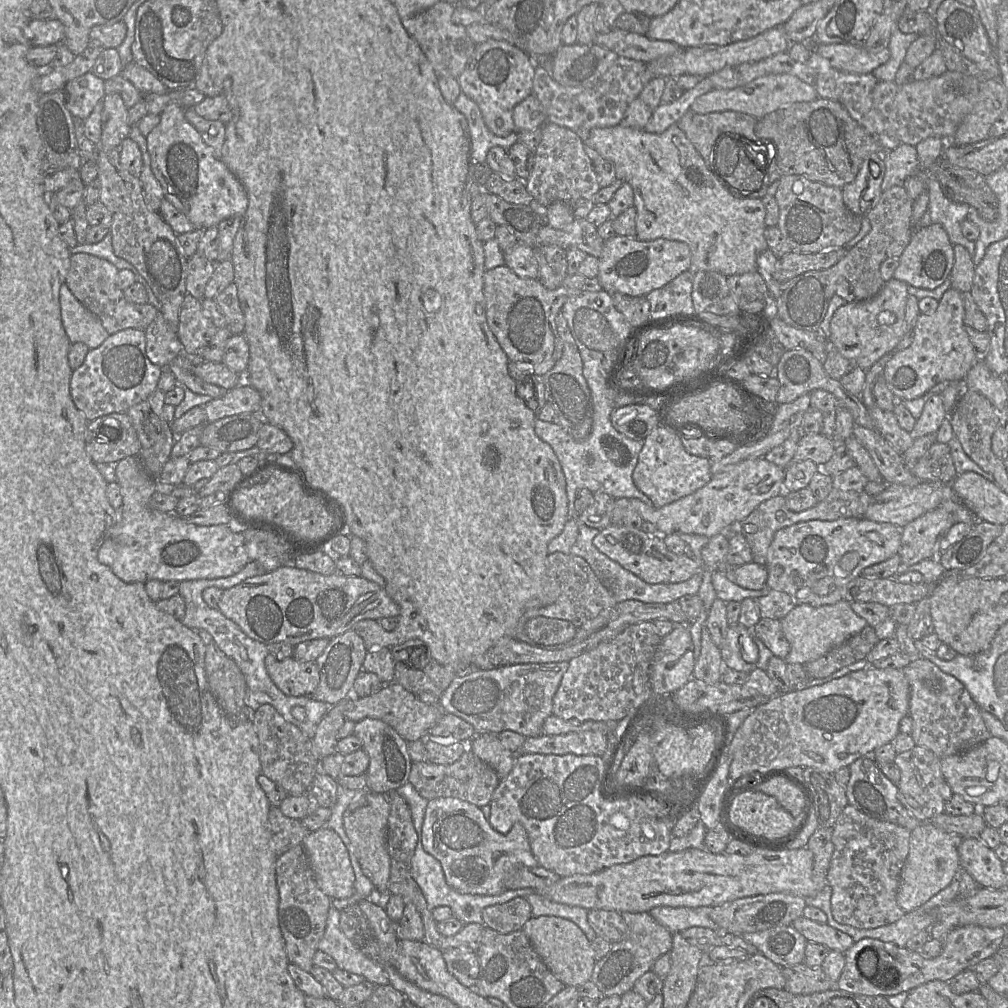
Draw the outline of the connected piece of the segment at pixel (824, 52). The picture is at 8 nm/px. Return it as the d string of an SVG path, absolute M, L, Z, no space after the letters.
M820 44L811 48L830 64L843 72L866 74L872 73L888 61L888 47L866 48L862 44Z

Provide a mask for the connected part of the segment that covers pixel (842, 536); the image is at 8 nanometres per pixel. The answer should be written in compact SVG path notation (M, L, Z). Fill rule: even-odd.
M846 517L833 521L810 520L799 522L776 532L767 551L765 567L768 577L766 586L769 589L789 594L795 605L823 606L834 604L843 599L845 586L861 575L864 568L898 554L900 545L901 527L892 523L873 521L865 517ZM824 577L832 578L836 588L825 596L819 596L812 591L812 586L817 580Z

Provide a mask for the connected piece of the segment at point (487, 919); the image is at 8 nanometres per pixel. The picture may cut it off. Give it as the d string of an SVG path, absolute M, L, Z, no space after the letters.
M516 897L482 911L484 925L502 934L521 930L531 917L532 909L526 897Z

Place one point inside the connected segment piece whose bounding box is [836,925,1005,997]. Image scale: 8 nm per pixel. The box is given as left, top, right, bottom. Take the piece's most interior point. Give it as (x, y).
(873, 967)

